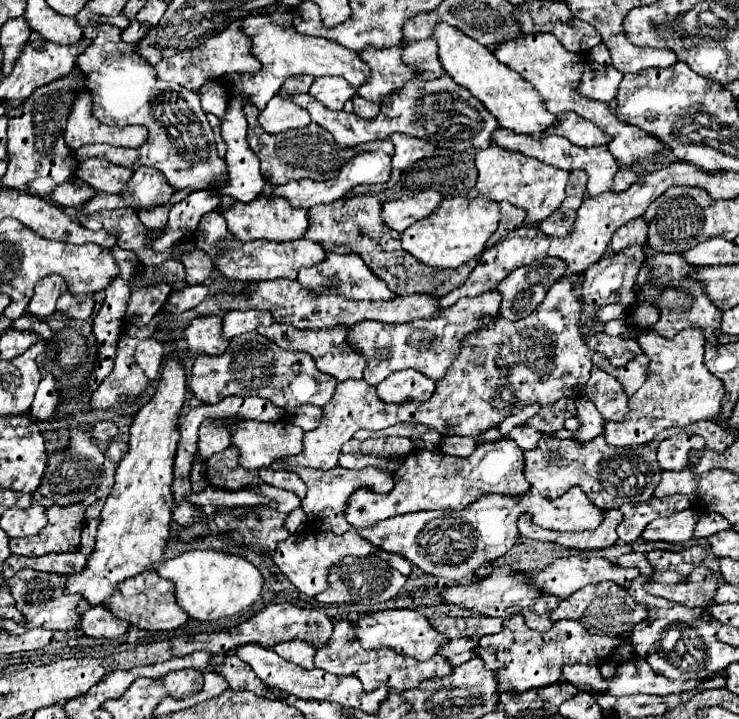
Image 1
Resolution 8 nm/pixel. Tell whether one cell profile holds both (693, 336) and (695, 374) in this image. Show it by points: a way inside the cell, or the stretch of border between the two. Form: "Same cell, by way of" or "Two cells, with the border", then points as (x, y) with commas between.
Same cell, by way of (697, 370)

